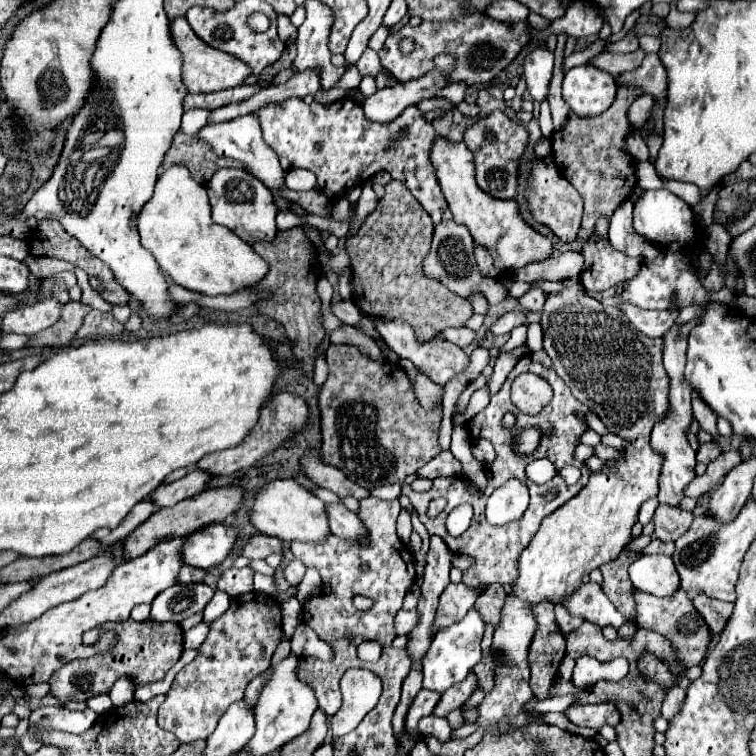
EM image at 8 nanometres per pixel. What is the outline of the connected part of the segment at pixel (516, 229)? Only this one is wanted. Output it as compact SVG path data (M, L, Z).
M441 135L435 137L431 151L429 151L431 165L435 169L437 181L441 185L441 191L449 203L449 209L453 213L453 221L463 223L475 243L485 245L495 261L495 267L499 269L519 269L531 261L543 261L551 255L551 241L537 233L521 215L517 201L501 201L491 195L487 195L475 181L475 161L473 153L467 149L467 145L453 143Z

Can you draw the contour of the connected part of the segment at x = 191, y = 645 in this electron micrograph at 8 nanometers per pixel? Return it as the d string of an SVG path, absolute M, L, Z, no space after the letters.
M205 623L189 629L189 631L185 633L185 649L197 649L197 647L205 641L207 631L209 631L209 625L205 625Z

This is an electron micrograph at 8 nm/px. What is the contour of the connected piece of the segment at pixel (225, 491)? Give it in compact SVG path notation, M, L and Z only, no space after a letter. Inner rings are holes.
M229 485L229 487L217 487L217 489L207 489L191 499L179 501L173 507L165 507L155 511L145 523L141 523L125 541L123 541L123 553L125 553L125 561L143 555L147 549L151 549L151 545L163 541L163 539L175 539L175 537L185 537L193 531L199 531L211 523L223 523L225 519L229 519L239 507L243 505L243 491L237 485Z

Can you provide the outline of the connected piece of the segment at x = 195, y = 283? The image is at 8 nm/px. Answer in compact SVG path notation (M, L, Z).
M185 165L167 167L155 185L153 197L137 215L141 245L151 251L159 267L181 287L203 295L231 295L255 285L265 273L267 263L231 229L213 225L207 191L193 181Z

